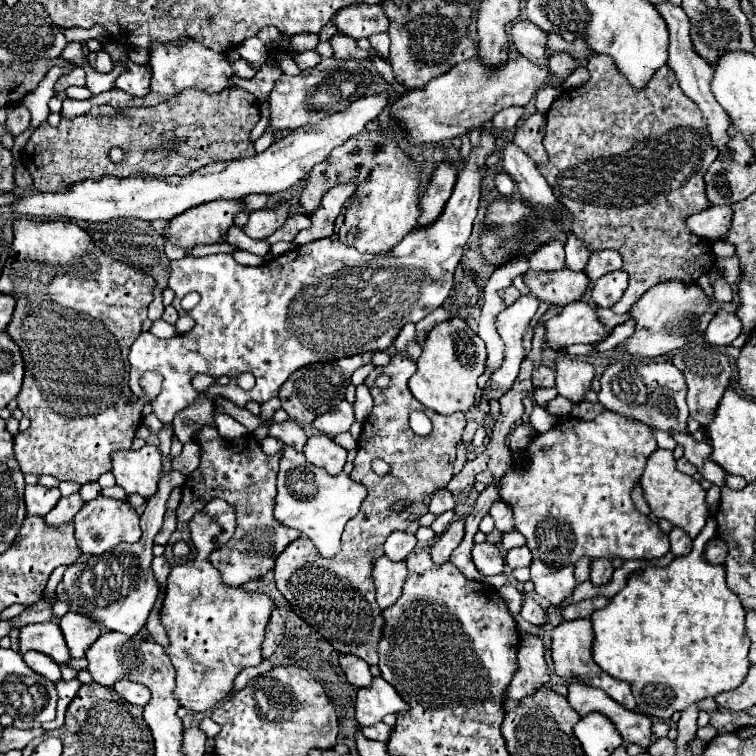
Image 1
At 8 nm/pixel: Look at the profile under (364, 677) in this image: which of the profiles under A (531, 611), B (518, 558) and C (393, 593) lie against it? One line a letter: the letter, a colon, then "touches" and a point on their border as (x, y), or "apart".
A: apart
B: apart
C: apart

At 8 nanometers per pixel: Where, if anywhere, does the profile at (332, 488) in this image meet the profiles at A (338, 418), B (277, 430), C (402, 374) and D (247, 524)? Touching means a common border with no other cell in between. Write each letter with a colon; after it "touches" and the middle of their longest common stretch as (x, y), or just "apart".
A: apart
B: touches (295, 449)
C: touches (344, 525)
D: touches (274, 502)

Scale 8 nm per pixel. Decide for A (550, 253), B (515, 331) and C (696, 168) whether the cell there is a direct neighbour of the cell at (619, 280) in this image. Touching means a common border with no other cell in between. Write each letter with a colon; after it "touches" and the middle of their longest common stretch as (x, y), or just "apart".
A: apart
B: apart
C: touches (626, 289)

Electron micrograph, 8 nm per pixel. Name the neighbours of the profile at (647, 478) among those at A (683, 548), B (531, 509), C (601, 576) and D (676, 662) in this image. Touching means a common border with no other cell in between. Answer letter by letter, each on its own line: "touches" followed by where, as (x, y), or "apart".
A: touches (685, 531)
B: touches (645, 463)
C: apart
D: touches (703, 527)

